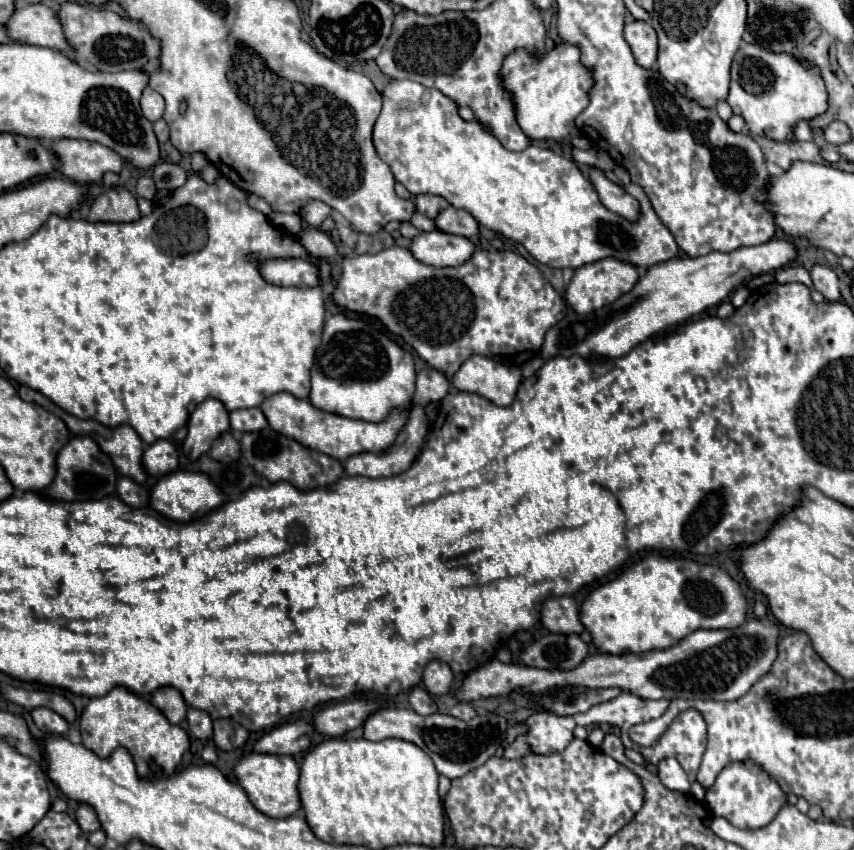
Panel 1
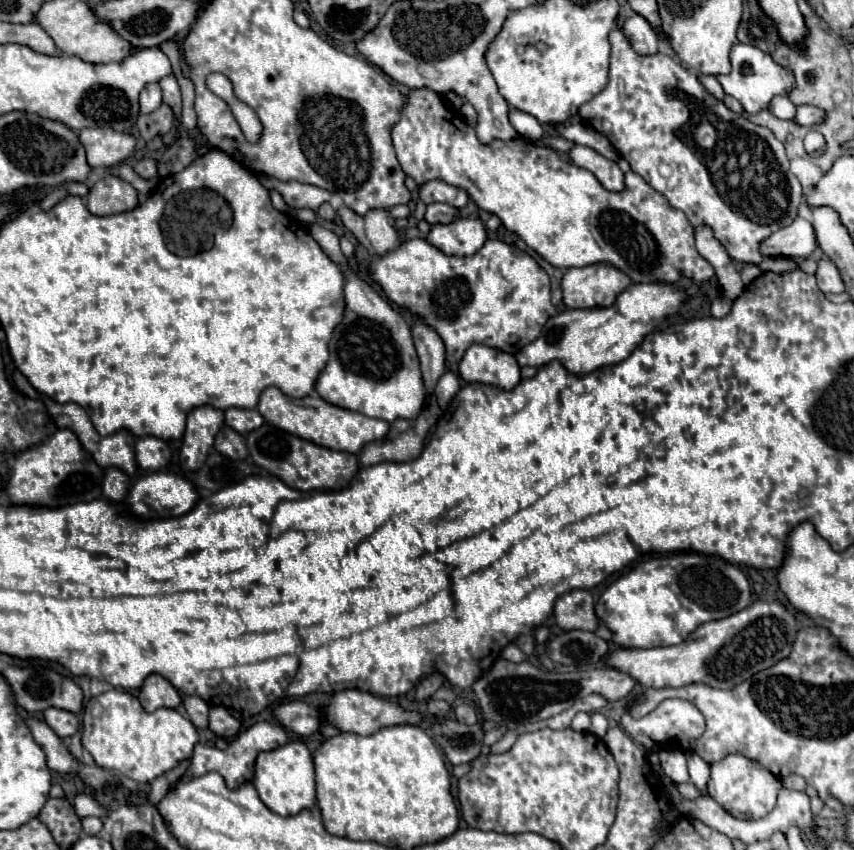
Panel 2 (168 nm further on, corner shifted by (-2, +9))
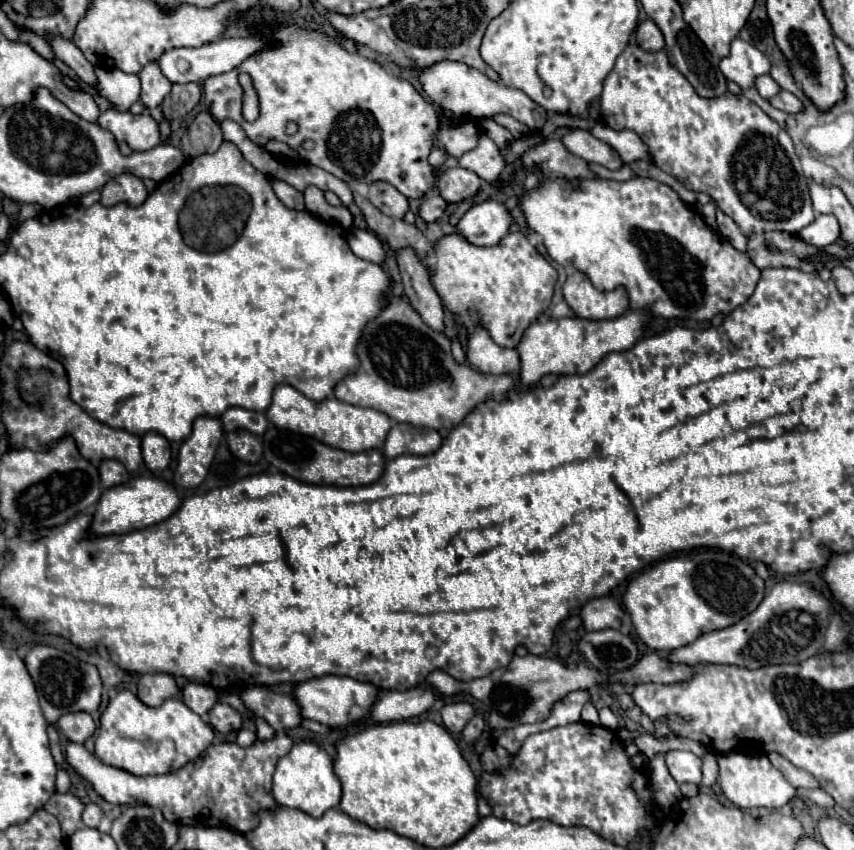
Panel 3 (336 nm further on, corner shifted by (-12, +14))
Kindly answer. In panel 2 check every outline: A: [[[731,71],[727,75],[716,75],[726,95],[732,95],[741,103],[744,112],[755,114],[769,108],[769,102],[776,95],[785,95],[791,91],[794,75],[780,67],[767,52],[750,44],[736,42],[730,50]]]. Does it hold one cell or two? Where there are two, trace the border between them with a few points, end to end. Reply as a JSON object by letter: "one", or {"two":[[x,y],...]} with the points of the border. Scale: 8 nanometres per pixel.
{"A":"one"}

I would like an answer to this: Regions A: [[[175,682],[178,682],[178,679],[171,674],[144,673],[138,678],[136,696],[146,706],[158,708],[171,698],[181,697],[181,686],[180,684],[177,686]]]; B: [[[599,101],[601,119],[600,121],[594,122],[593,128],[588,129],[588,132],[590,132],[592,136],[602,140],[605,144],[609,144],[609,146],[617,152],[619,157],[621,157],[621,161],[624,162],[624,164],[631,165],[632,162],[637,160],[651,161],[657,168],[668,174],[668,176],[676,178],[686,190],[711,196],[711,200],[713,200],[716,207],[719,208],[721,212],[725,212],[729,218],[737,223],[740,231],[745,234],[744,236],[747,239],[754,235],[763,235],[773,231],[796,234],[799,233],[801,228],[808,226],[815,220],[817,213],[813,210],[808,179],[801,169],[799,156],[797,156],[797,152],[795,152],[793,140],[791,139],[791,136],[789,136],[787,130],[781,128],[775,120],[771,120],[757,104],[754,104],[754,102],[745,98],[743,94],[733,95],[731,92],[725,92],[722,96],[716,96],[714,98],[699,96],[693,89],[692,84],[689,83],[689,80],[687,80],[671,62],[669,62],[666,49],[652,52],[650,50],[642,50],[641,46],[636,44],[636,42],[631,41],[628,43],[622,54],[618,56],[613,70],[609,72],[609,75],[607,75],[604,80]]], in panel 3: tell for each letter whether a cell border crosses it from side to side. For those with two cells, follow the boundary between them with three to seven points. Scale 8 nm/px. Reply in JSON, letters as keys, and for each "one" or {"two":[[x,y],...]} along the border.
{"A":"one","B":{"two":[[600,120],[614,129],[630,129],[644,143],[650,160]]}}

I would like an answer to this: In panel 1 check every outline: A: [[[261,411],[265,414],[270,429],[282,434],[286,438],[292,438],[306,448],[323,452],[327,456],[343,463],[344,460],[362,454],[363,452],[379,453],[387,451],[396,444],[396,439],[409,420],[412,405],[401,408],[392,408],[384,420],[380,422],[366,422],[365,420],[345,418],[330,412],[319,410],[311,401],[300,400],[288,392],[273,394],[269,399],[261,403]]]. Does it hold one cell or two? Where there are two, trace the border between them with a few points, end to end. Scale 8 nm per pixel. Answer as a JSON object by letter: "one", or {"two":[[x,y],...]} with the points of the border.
{"A":"one"}

